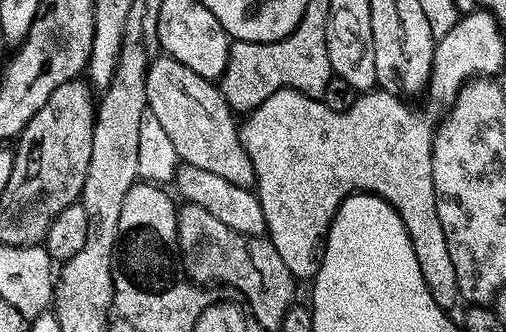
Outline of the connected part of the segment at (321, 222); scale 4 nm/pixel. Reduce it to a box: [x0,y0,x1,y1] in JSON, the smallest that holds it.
[239,88,460,311]

